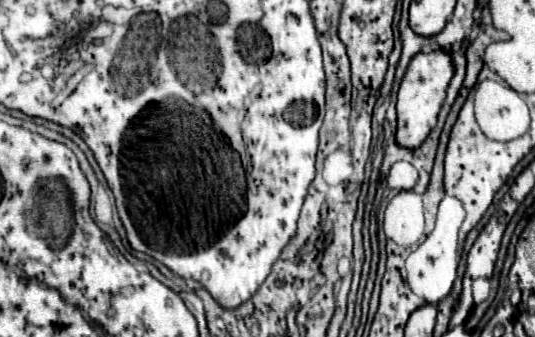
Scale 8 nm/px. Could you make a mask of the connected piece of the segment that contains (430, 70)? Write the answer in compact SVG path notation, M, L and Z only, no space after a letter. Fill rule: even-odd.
M434 50L430 54L416 54L408 64L406 76L398 90L398 130L396 130L396 144L408 150L416 150L428 138L432 128L436 126L438 112L446 98L446 88L454 76L452 58L446 52Z

